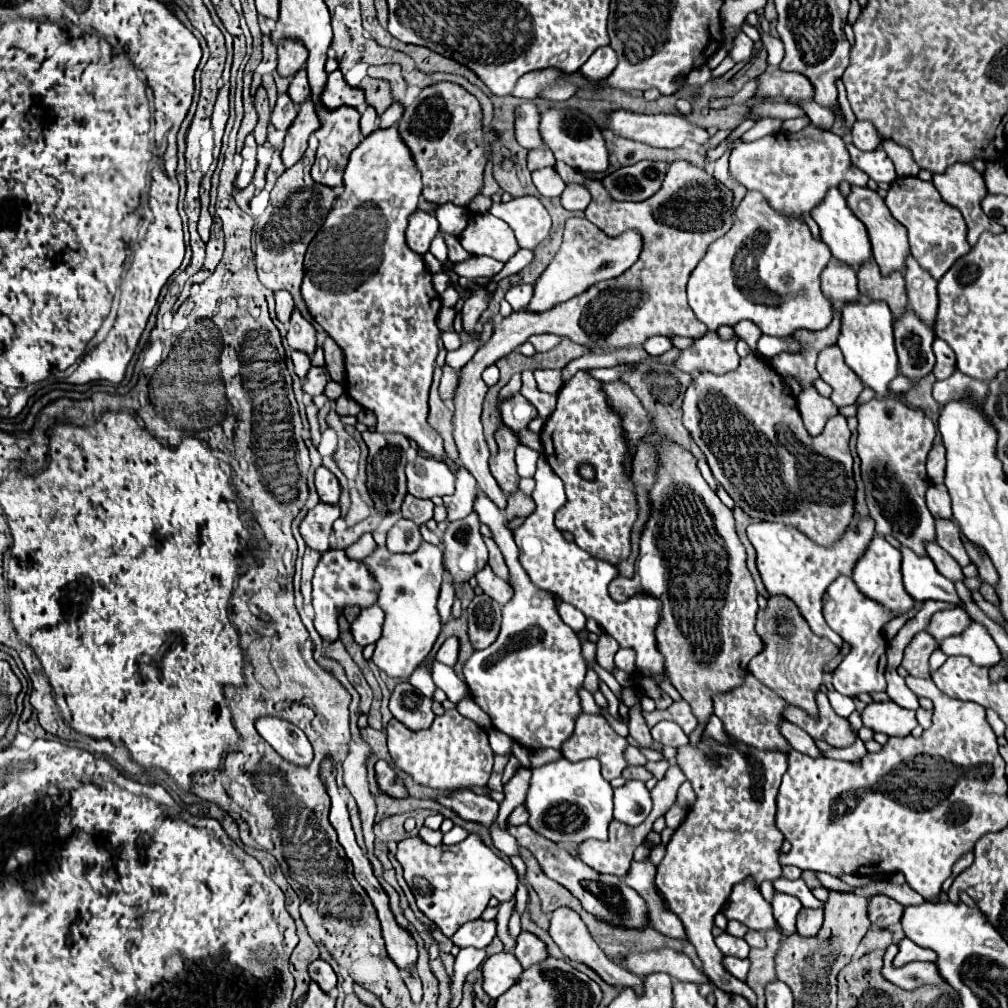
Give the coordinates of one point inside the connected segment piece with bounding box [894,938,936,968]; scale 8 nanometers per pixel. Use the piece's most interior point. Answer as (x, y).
(907, 952)

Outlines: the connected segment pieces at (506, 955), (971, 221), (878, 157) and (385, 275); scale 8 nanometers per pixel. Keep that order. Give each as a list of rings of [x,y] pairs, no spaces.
[[[500,952],[490,956],[482,964],[484,974],[484,990],[486,994],[496,1000],[500,994],[504,994],[516,980],[520,978],[520,972],[524,972],[520,960],[512,952]]]
[[[954,164],[944,174],[934,174],[932,178],[934,186],[938,188],[940,196],[950,204],[956,206],[966,224],[968,224],[968,242],[974,246],[984,232],[1002,234],[1004,228],[996,222],[992,222],[988,216],[984,216],[984,210],[980,208],[980,200],[988,196],[984,176],[976,172],[972,164]]]
[[[850,142],[846,146],[848,146],[848,152],[852,156],[852,162],[856,166],[860,166],[874,182],[892,184],[896,180],[894,164],[892,164],[892,160],[886,156],[886,152],[882,148],[876,148],[872,152],[862,152],[862,150],[854,148]]]
[[[394,126],[390,128],[376,128],[372,134],[368,134],[350,154],[350,162],[344,170],[344,192],[338,196],[336,206],[330,210],[330,214],[326,216],[324,226],[320,228],[320,232],[314,236],[312,244],[308,246],[306,252],[306,260],[304,260],[304,282],[302,282],[302,296],[308,304],[308,310],[312,312],[314,320],[328,332],[328,336],[332,336],[336,340],[336,344],[342,346],[344,356],[346,356],[346,390],[350,394],[350,398],[354,398],[360,406],[376,412],[378,418],[378,432],[400,432],[406,438],[414,440],[422,450],[434,454],[434,456],[444,456],[444,448],[442,448],[442,438],[438,436],[438,432],[434,432],[428,422],[428,390],[432,384],[432,372],[436,366],[436,356],[438,356],[438,338],[440,338],[440,330],[436,326],[436,316],[442,308],[440,300],[436,298],[438,292],[432,286],[432,274],[426,268],[422,256],[418,252],[412,252],[406,244],[406,226],[408,226],[408,216],[418,208],[418,198],[422,192],[422,182],[420,182],[420,172],[416,168],[416,162],[412,160],[412,152],[410,148],[404,144],[404,140],[400,140],[400,130]]]

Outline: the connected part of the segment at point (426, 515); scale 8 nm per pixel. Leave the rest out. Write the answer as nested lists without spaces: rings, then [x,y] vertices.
[[[406,494],[404,504],[402,504],[402,516],[414,520],[416,524],[428,522],[432,518],[432,510],[434,510],[432,500],[422,500],[412,494]]]

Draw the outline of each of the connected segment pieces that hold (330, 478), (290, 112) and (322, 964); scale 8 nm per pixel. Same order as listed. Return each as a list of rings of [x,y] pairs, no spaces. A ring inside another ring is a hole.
[[[320,466],[316,470],[316,490],[318,490],[318,496],[322,502],[338,504],[342,488],[340,488],[338,478],[326,466]]]
[[[280,94],[278,102],[274,106],[274,112],[272,112],[272,124],[274,124],[274,128],[280,130],[280,132],[286,132],[290,128],[290,124],[294,122],[294,118],[296,118],[296,106],[294,106],[294,102],[286,94]]]
[[[322,958],[314,960],[314,962],[308,966],[308,974],[310,974],[310,978],[312,978],[314,982],[320,984],[320,988],[322,988],[324,992],[330,992],[332,988],[336,988],[336,974],[334,974],[332,966],[330,966],[326,960],[322,960]]]

